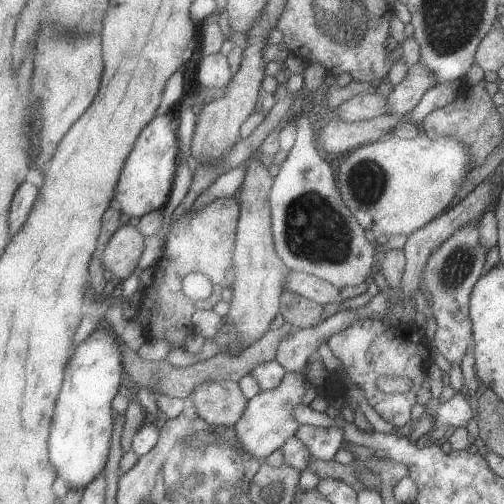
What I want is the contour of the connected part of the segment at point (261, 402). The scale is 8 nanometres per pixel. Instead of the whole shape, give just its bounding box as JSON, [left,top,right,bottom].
[234,371,308,462]

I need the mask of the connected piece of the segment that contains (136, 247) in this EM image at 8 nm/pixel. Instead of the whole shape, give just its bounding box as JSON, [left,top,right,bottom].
[103,225,146,281]

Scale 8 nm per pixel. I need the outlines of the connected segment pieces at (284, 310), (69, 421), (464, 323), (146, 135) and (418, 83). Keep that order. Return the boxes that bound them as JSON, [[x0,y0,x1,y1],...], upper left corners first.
[[280,291,324,328],[51,327,124,490],[423,222,488,367],[116,114,180,218],[386,61,436,114]]

